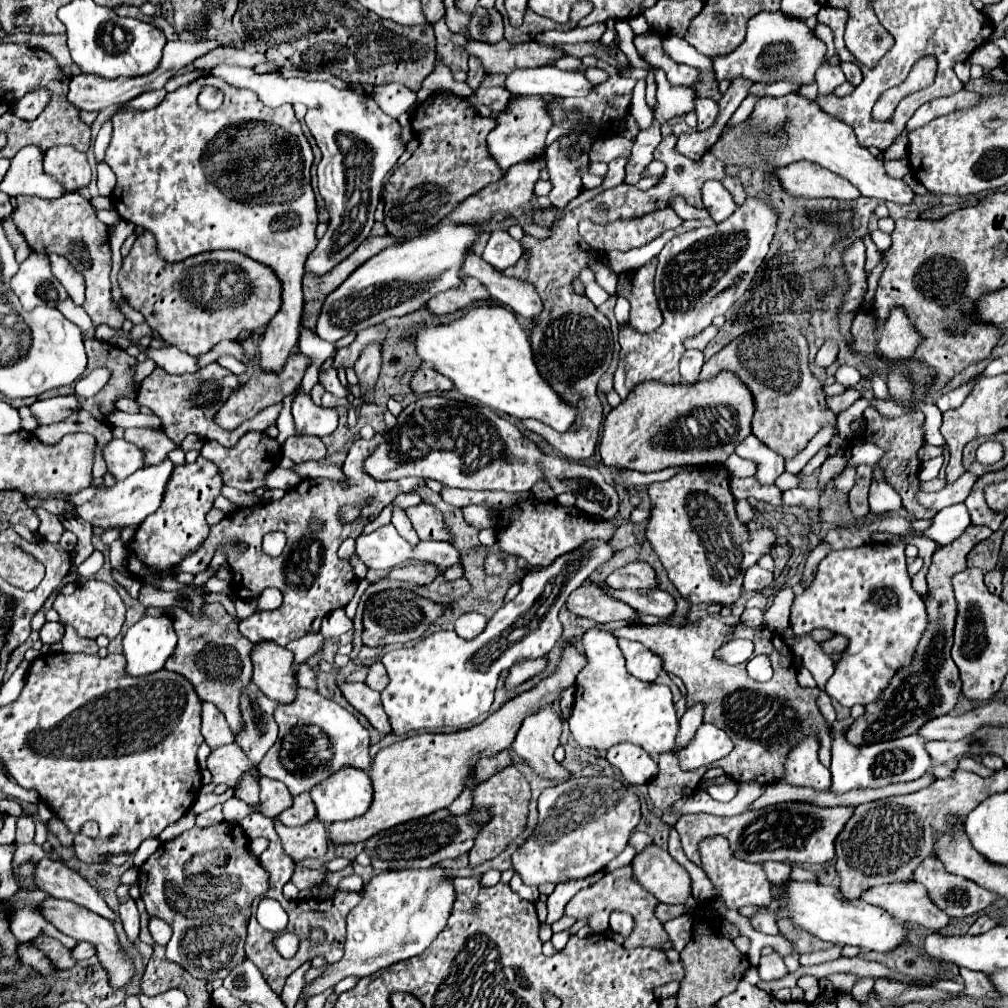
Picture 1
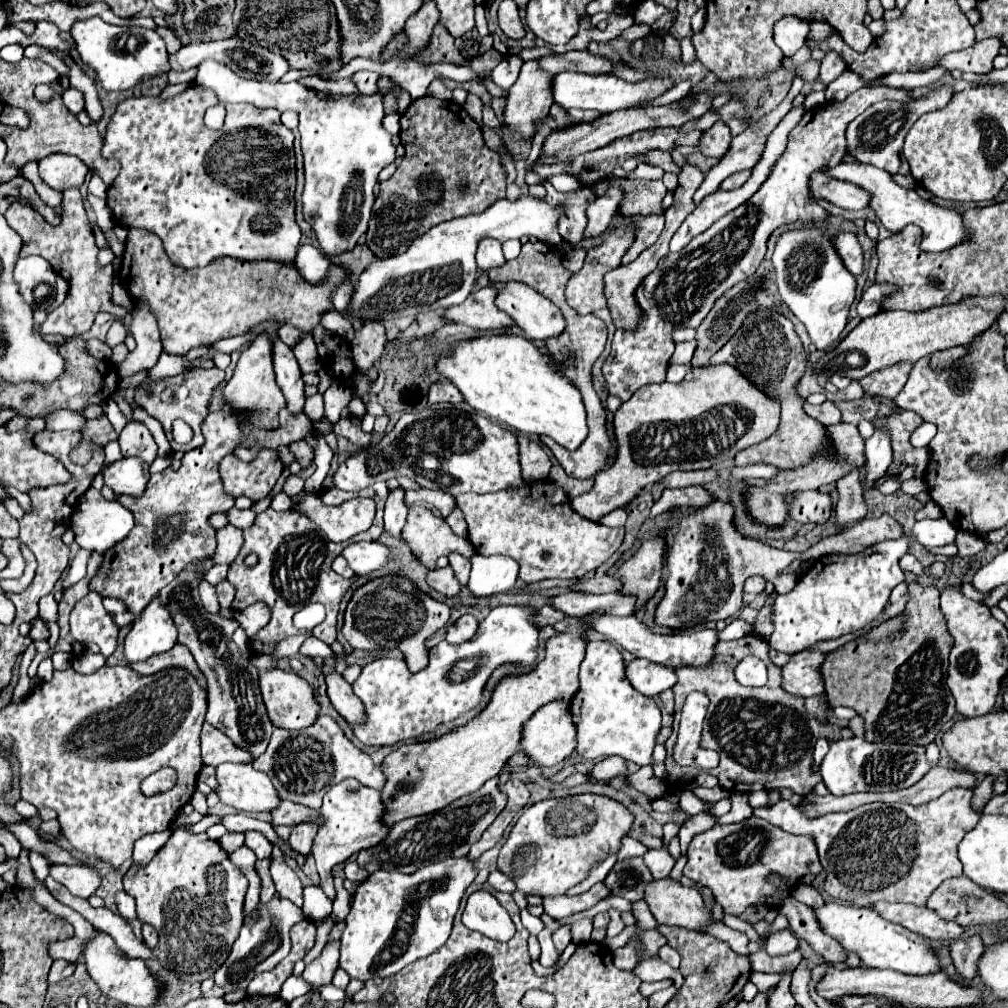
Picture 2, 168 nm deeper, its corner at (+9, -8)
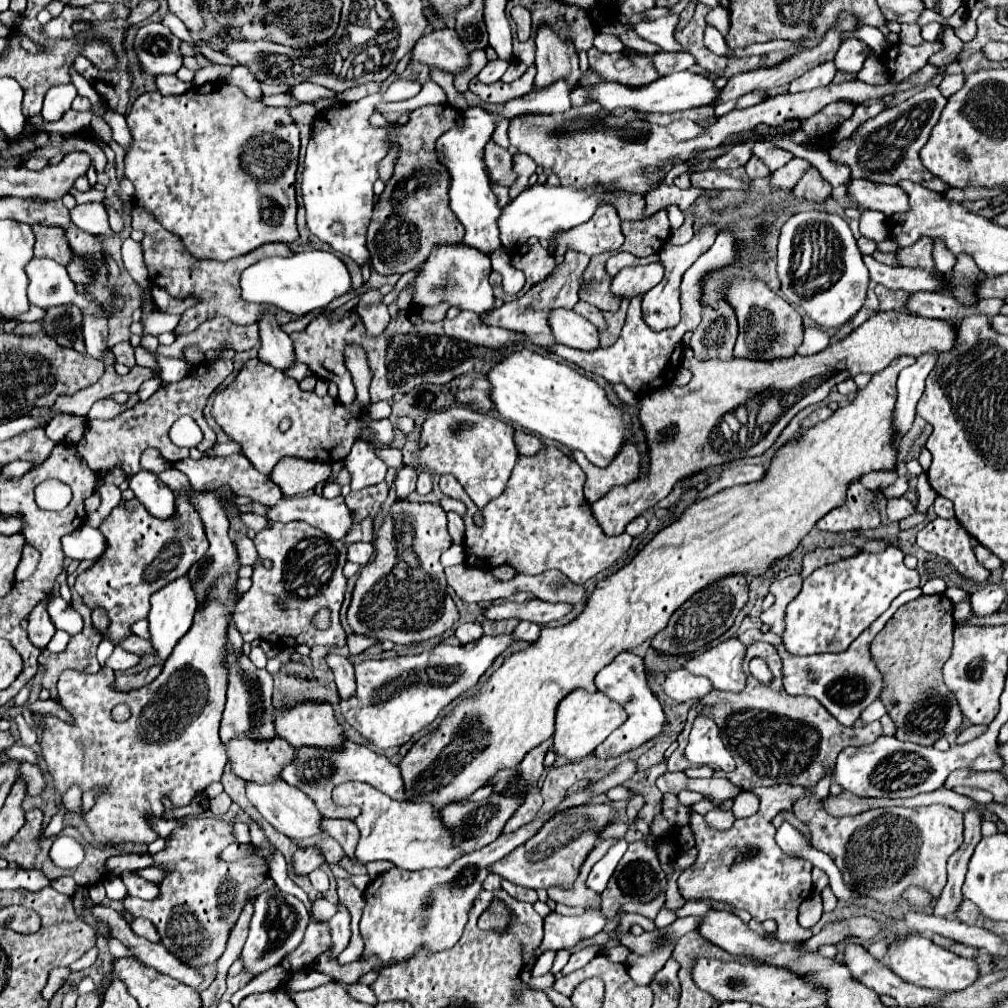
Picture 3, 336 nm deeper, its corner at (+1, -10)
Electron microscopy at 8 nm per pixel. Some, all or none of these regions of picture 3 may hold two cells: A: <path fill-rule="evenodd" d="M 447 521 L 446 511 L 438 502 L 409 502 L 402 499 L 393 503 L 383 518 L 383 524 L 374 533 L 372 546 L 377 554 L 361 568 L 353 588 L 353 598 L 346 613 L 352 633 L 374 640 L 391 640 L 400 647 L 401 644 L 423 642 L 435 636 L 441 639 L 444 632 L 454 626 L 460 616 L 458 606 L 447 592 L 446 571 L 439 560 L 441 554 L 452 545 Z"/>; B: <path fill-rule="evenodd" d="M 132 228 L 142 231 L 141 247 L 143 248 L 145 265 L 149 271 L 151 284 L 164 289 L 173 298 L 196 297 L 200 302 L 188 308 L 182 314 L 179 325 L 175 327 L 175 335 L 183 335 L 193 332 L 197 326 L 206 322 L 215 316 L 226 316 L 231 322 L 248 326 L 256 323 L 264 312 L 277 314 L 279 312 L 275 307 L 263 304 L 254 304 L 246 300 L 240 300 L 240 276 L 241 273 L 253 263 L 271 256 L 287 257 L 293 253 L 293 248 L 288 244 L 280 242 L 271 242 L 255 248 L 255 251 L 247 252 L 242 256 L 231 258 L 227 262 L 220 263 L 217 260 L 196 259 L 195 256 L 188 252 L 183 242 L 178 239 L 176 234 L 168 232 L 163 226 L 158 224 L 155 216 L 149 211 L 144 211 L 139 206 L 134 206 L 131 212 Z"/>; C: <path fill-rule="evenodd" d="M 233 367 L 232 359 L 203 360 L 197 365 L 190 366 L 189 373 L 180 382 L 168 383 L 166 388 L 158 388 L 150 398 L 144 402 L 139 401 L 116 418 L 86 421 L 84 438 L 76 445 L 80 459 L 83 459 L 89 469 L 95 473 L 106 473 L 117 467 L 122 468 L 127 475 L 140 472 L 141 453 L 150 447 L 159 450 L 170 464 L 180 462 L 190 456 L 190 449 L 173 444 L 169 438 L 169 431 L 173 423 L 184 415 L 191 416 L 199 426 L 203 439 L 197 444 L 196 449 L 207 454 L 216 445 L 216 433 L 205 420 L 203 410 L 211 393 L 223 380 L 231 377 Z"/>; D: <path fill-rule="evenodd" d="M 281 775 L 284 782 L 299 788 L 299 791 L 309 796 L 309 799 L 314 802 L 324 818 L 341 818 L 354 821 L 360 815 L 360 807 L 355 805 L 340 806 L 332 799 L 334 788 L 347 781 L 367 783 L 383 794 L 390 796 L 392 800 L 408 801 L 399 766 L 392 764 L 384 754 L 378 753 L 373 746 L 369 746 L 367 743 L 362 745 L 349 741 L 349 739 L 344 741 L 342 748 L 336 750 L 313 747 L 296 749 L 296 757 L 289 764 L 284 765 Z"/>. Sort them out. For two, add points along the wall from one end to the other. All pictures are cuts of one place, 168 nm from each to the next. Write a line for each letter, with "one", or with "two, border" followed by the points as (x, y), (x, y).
A: one
B: one
C: one
D: one

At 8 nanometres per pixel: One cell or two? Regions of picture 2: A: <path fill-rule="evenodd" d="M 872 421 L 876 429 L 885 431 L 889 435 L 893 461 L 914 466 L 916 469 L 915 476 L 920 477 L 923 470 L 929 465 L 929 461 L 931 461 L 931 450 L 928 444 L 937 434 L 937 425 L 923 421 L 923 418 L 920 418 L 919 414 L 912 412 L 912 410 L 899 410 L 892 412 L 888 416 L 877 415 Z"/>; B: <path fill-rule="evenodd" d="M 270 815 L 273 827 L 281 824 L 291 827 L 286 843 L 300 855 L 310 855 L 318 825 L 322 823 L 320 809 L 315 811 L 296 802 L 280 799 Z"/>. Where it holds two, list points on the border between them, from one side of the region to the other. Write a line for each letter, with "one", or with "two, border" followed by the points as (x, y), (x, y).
A: two, border (924, 421), (914, 430), (910, 439), (917, 446), (928, 445)
B: two, border (318, 824), (313, 819), (310, 819), (290, 826)

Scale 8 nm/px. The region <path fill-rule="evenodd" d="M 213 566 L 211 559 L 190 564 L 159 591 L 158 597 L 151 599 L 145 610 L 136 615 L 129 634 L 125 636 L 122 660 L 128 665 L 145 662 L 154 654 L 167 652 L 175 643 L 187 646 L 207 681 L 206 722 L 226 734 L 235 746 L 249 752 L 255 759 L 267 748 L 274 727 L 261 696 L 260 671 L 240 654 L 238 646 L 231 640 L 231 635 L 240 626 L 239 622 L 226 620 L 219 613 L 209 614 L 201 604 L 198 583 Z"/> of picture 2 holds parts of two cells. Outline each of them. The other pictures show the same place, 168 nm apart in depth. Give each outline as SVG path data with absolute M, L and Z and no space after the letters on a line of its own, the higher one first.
M211 559L190 564L173 582L159 591L158 597L162 606L170 611L177 627L178 643L191 651L196 666L199 666L207 681L206 722L226 734L235 746L249 752L255 759L267 748L274 727L261 696L258 679L260 671L240 654L238 646L231 640L231 635L240 626L239 622L226 620L219 613L209 614L201 604L198 583L213 566Z
M153 597L151 603L145 607L145 610L136 615L136 620L132 622L128 633L124 639L122 655L123 662L128 665L135 664L136 662L145 662L154 654L167 652L167 650L173 648L175 643L178 643L177 627L173 623L170 611L167 611L166 607L162 606L159 597Z

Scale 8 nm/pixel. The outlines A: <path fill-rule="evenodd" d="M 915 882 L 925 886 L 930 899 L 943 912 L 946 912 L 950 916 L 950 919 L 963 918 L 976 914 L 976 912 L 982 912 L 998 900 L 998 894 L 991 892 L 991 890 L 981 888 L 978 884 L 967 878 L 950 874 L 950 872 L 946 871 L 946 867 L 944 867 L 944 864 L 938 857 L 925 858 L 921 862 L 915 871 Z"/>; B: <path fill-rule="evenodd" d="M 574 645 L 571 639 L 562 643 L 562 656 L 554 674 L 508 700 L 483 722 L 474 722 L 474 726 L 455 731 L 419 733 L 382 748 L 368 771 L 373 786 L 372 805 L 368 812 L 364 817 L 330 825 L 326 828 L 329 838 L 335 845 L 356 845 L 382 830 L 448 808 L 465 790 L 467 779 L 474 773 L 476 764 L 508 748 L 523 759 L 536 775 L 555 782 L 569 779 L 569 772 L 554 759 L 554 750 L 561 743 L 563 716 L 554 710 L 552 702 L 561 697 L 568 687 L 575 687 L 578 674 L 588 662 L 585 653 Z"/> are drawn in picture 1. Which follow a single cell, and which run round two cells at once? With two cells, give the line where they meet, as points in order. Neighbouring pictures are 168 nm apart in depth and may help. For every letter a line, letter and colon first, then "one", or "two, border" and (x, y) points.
A: one
B: two, border (551, 703), (529, 714), (523, 720), (511, 743), (511, 747)

